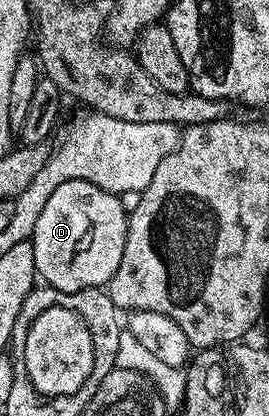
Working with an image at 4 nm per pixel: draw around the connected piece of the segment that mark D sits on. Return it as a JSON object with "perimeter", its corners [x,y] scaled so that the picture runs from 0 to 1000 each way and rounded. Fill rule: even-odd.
{"perimeter":[[[238,435],[178,474],[126,553],[134,654],[175,692],[234,709],[286,712],[331,690],[390,692],[446,647],[461,579],[483,538],[442,471],[401,464],[327,435]]]}

